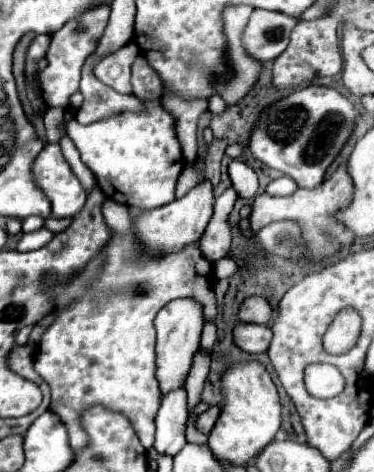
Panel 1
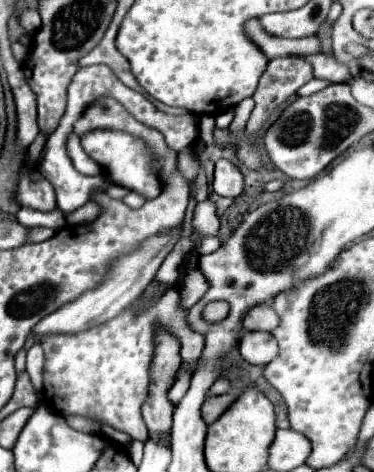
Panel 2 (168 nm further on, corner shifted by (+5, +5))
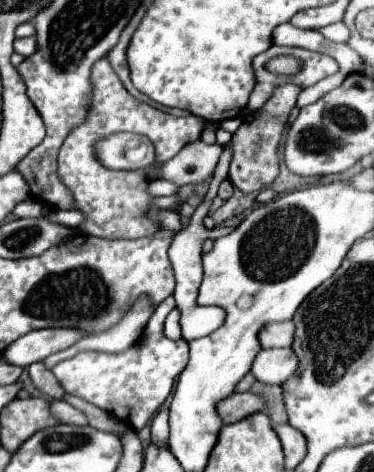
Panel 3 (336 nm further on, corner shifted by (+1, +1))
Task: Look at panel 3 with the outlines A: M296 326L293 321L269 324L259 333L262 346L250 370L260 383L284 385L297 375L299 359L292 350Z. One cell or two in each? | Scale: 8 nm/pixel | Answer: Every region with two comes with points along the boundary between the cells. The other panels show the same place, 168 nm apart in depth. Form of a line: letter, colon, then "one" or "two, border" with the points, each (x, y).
A: two, border (291, 348), (273, 347), (262, 349)

